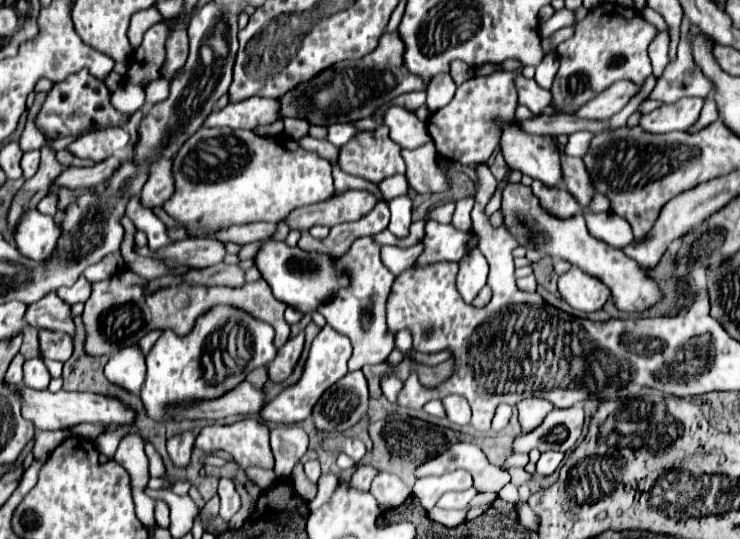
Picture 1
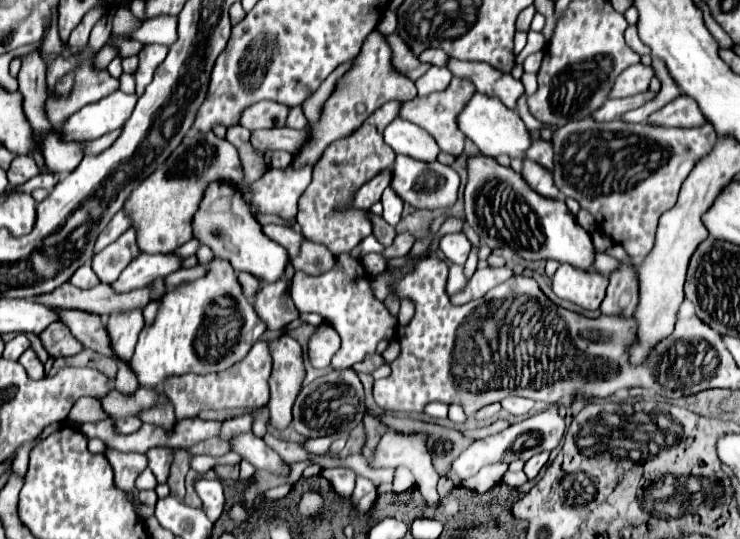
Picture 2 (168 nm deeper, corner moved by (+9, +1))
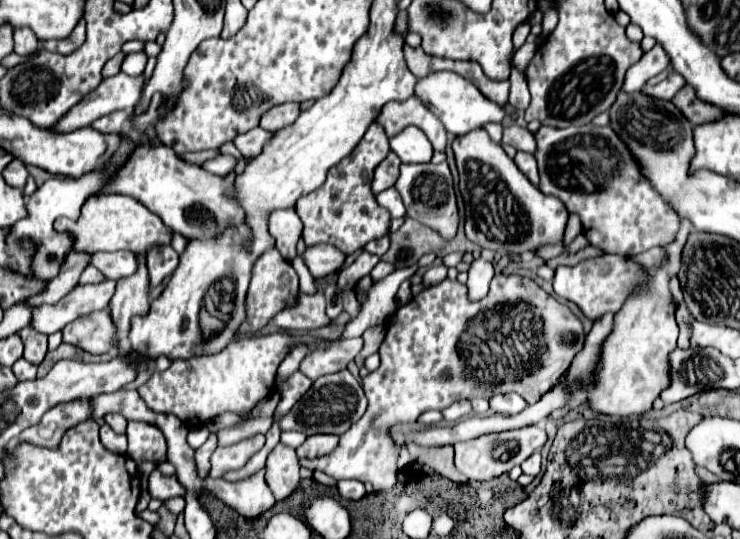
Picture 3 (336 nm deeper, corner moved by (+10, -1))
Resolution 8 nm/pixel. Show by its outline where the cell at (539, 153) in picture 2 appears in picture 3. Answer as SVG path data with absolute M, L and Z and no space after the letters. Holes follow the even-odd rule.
M521 126L505 128L505 130L503 130L503 144L509 144L509 146L513 146L515 150L529 152L529 154L533 154L533 152L537 150L535 136L533 136L527 128L521 128Z

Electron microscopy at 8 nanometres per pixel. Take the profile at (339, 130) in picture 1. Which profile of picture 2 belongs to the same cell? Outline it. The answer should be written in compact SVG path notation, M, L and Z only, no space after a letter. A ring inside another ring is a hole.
M272 128L272 130L254 130L250 136L250 144L260 150L286 150L296 154L298 148L308 140L308 128L292 130L292 128Z

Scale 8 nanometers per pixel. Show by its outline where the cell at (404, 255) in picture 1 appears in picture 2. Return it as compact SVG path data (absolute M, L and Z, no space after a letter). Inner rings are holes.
M366 254L362 258L362 264L364 264L366 272L370 272L370 276L376 276L376 274L384 272L386 270L386 262L388 260L384 256L380 256L380 254Z

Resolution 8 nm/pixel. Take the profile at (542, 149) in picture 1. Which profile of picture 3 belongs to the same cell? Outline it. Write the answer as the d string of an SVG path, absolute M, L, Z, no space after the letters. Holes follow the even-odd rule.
M437 72L437 74L431 74L429 78L419 80L415 86L415 94L429 106L429 110L433 110L433 114L441 118L447 132L455 136L465 136L467 132L483 128L489 122L501 124L503 118L507 116L503 106L485 98L477 86L473 86L463 76L453 74L453 72Z

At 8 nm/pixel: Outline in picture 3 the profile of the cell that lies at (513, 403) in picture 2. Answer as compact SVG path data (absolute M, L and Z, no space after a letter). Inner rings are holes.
M519 394L493 396L489 402L491 402L491 410L499 412L499 414L519 414L527 406L527 402Z

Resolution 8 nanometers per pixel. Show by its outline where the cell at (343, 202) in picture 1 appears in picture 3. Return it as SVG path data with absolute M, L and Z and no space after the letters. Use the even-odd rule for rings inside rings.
M389 152L389 156L375 168L375 178L373 178L373 184L371 184L371 190L373 190L375 196L379 192L391 188L397 182L399 166L401 166L401 160L397 158L397 154Z

